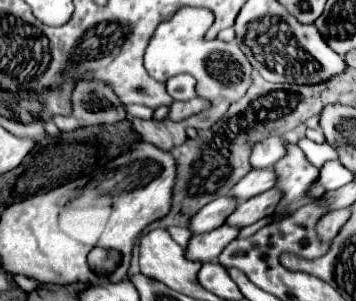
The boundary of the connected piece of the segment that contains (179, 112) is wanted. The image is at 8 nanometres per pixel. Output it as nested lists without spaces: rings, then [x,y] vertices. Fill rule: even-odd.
[[[193,98],[193,100],[189,100],[189,102],[173,102],[173,104],[169,106],[167,118],[173,120],[173,122],[179,122],[179,120],[185,120],[185,118],[201,112],[205,106],[207,106],[207,104],[205,104],[201,98]]]

